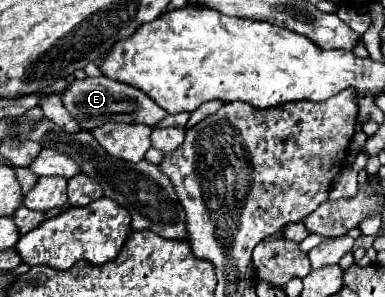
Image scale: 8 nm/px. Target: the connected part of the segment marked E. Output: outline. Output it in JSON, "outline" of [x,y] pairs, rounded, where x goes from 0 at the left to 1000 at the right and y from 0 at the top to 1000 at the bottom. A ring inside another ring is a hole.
{"outline":[[[281,259],[197,266],[161,313],[161,347],[166,347],[171,374],[182,374],[182,387],[192,387],[192,401],[203,407],[203,421],[213,434],[223,434],[223,441],[239,441],[244,428],[260,428],[265,414],[281,414],[281,407],[374,414],[384,428],[405,428],[436,387],[379,313],[369,313],[353,293],[338,293],[327,279],[281,266]]]}

